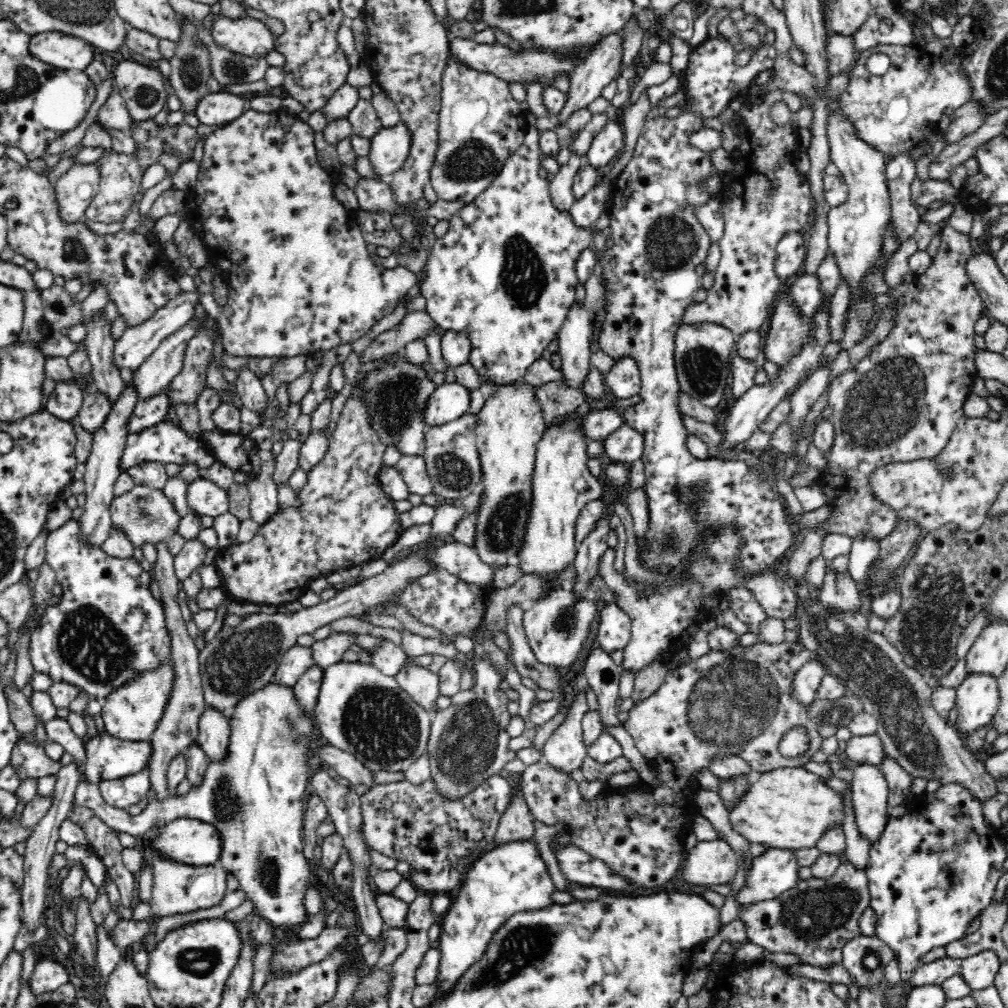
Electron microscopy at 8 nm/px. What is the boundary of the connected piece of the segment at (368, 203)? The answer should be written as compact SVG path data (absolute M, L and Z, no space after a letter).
M359 176L353 189L360 208L364 210L386 210L394 215L395 198L388 180Z

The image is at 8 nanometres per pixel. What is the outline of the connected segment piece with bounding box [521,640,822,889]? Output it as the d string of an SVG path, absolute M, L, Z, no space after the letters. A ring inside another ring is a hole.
M762 640L754 644L753 646L738 646L730 651L714 651L710 650L707 654L704 654L700 659L692 662L687 662L685 665L676 667L675 669L670 669L664 683L654 692L650 694L648 698L644 700L638 700L634 702L632 708L628 710L628 718L621 722L621 726L629 733L633 738L634 747L636 747L640 754L647 760L650 766L653 767L653 770L661 782L661 787L648 787L645 791L628 791L628 789L621 789L620 791L605 791L605 795L609 797L601 796L598 794L593 800L584 801L580 795L580 790L578 789L578 784L569 776L569 774L561 773L556 769L552 768L545 760L540 760L537 763L527 766L521 772L521 785L522 785L522 794L524 795L524 800L526 801L527 806L529 807L530 813L533 816L533 819L536 821L543 822L544 824L550 826L556 824L557 822L564 822L566 827L571 828L569 832L570 843L578 848L587 852L590 856L604 861L610 873L612 875L618 875L618 877L624 879L628 885L636 887L637 889L641 888L656 888L656 886L662 886L666 884L668 880L672 880L674 876L677 876L678 870L682 868L684 863L683 853L684 849L692 841L692 836L689 833L692 827L693 820L700 815L696 806L694 805L694 794L699 790L698 783L696 783L696 774L700 768L707 768L708 760L710 756L714 754L736 754L741 756L747 763L750 765L750 770L757 776L762 772L768 772L776 768L784 767L801 767L802 764L810 762L810 758L816 754L820 749L820 744L822 737L820 733L816 731L816 723L812 719L808 719L808 713L806 713L806 707L804 704L796 702L792 698L792 684L798 670L802 669L802 666L805 666L807 662L811 659L811 654L808 648L806 648L799 640L797 641L785 641L778 642L778 644L768 644L764 643ZM796 727L804 727L807 729L806 735L808 735L808 750L794 756L794 758L788 758L784 756L778 748L779 742L782 740L782 737L790 730L795 729Z

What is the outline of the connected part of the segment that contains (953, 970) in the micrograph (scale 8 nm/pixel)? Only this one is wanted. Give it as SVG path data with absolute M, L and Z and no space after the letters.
M945 956L929 963L920 964L912 976L908 978L907 984L911 987L928 985L940 985L948 977L960 975L962 972L961 960Z

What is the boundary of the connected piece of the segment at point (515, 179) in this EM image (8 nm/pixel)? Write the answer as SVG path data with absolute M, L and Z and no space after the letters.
M530 127L525 137L524 143L520 148L516 149L504 163L501 171L496 178L480 194L472 204L464 205L449 219L449 228L442 238L431 238L430 252L427 262L417 274L417 284L419 284L418 292L426 299L425 311L430 315L432 321L442 328L445 332L454 330L455 332L466 332L471 341L471 351L469 361L472 366L481 374L485 389L497 385L509 385L519 382L526 374L528 367L541 358L542 352L546 350L561 330L562 323L568 314L568 310L575 302L576 286L579 280L576 272L576 263L584 249L592 244L594 230L578 226L568 210L558 210L552 205L552 196L550 195L550 184L546 178L540 177L538 170L541 167L539 147L539 132L535 127Z

